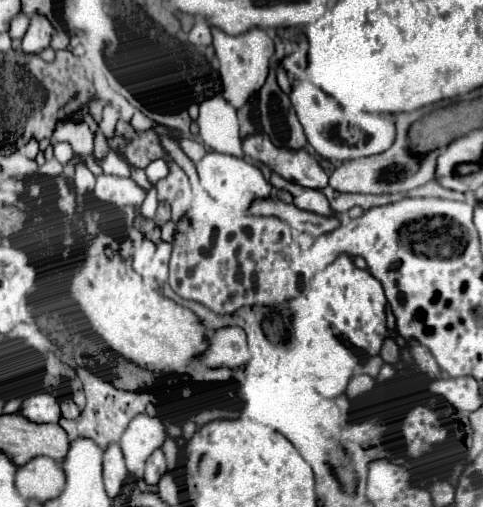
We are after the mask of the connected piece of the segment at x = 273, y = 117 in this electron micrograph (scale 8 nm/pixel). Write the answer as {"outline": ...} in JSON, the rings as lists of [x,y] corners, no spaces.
{"outline":[[[274,69],[266,85],[260,89],[260,123],[262,131],[280,149],[302,149],[306,145],[306,135],[290,103],[290,97],[278,87]]]}

